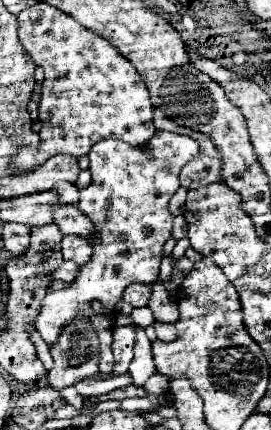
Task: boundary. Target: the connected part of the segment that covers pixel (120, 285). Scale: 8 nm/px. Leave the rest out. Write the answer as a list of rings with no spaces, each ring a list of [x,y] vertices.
[[[157,132],[145,146],[129,146],[121,140],[97,142],[89,158],[91,186],[81,190],[79,210],[97,226],[97,238],[93,238],[93,256],[89,264],[79,266],[77,278],[63,290],[49,290],[41,312],[35,320],[35,328],[51,346],[61,336],[61,330],[75,320],[75,314],[85,314],[89,326],[93,326],[99,338],[99,372],[109,374],[113,370],[111,334],[113,312],[116,308],[104,307],[106,313],[95,312],[93,302],[119,302],[123,290],[133,282],[153,284],[159,278],[159,262],[163,256],[163,244],[171,236],[173,216],[169,212],[169,200],[177,192],[181,168],[197,158],[200,153],[196,140],[183,134]]]

